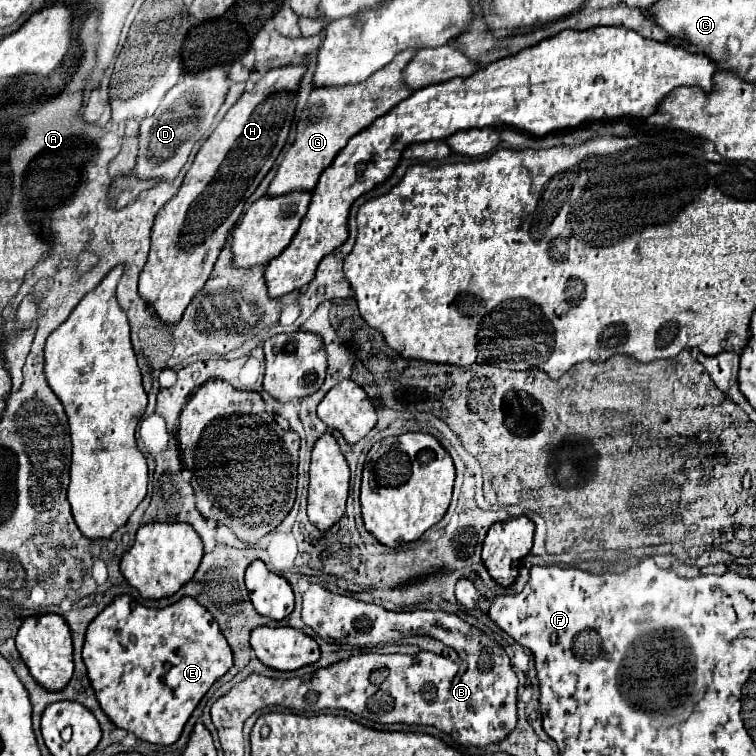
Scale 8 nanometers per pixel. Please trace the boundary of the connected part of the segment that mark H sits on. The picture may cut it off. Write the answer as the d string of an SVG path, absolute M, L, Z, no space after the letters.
M305 64L273 68L251 90L245 90L199 148L177 196L157 212L149 260L139 276L139 294L153 304L163 322L177 324L181 320L187 304L205 286L247 198L273 168L293 124L297 90L305 70Z

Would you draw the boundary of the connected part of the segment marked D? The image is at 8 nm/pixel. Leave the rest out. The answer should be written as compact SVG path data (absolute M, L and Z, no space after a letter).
M213 64L205 66L199 72L185 74L163 98L159 108L151 118L141 122L141 136L139 136L139 156L135 174L139 178L161 178L173 180L183 164L187 162L195 142L211 128L211 122L219 108L223 106L227 92L229 92L229 66L231 64Z

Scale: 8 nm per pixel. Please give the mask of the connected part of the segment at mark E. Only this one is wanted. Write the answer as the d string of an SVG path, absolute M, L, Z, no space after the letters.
M117 596L87 628L83 660L103 712L127 732L153 744L175 744L205 692L233 666L231 648L211 612L193 598L167 608L147 608L131 596Z

